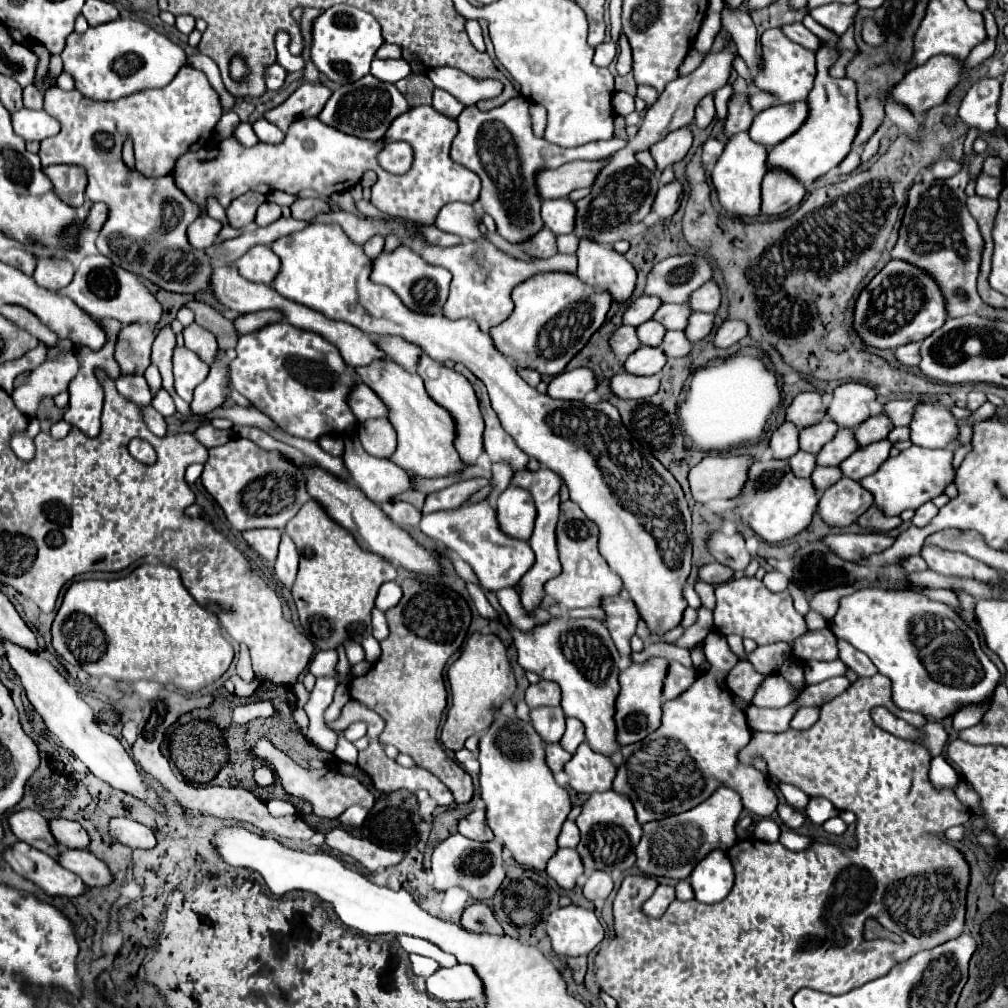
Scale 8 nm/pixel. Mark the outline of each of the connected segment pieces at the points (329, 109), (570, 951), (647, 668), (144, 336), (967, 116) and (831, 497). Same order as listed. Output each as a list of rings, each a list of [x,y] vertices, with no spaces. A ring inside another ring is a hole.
[[[367,74],[353,84],[345,84],[341,88],[337,88],[331,94],[331,98],[327,100],[319,118],[321,118],[321,122],[325,122],[325,124],[329,124],[329,126],[333,126],[345,134],[375,142],[375,140],[381,140],[385,136],[387,128],[391,126],[391,122],[397,116],[405,114],[407,110],[409,110],[407,100],[403,98],[403,94],[393,84],[381,82],[375,76]]]
[[[569,904],[551,912],[547,934],[557,954],[585,956],[603,940],[603,926],[591,910]]]
[[[651,658],[643,664],[631,664],[619,674],[619,696],[615,702],[615,724],[617,724],[617,744],[627,746],[643,740],[647,734],[661,724],[661,688],[665,678],[667,662],[665,658]]]
[[[127,326],[121,330],[115,360],[125,374],[145,374],[151,356],[151,344],[155,340],[155,330],[151,326]]]
[[[983,78],[977,80],[965,94],[959,120],[979,134],[995,130],[995,112],[997,112],[997,94],[1001,94],[1001,78]]]
[[[841,478],[837,484],[827,488],[817,506],[817,514],[829,526],[851,526],[857,518],[873,506],[873,496],[851,478]]]

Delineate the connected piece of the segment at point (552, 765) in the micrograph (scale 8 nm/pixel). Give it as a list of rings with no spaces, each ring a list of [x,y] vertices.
[[[559,744],[555,746],[545,746],[545,760],[547,760],[547,766],[553,774],[561,772],[563,766],[571,760],[571,754],[565,754],[565,750],[561,750]]]

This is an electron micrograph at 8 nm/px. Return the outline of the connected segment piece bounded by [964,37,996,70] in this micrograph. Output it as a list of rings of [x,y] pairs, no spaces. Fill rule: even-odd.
[[[986,38],[981,44],[978,44],[969,54],[964,62],[964,67],[966,70],[970,70],[987,58],[991,57],[995,51],[996,42],[990,38]]]

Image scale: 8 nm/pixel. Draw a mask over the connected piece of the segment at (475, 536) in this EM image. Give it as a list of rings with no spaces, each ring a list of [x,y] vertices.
[[[477,502],[477,504],[463,506],[459,510],[427,514],[421,518],[419,528],[423,534],[433,538],[435,542],[445,544],[447,548],[457,552],[467,564],[471,564],[473,572],[479,578],[481,588],[487,592],[513,588],[535,562],[533,550],[529,548],[527,542],[501,534],[495,520],[495,508],[489,502]]]

